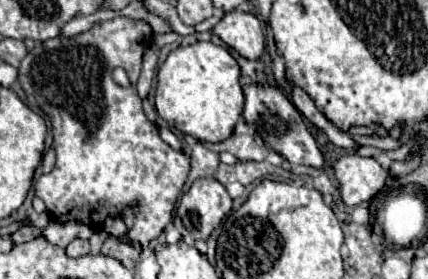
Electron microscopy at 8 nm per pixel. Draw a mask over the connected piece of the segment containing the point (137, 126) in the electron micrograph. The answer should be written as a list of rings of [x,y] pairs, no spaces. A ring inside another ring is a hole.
[[[114,16],[112,20],[104,20],[104,22],[94,22],[90,30],[86,32],[80,32],[78,36],[72,36],[72,38],[50,38],[46,42],[42,42],[40,46],[36,46],[30,54],[26,54],[26,58],[20,62],[20,74],[18,74],[18,80],[20,80],[20,86],[26,94],[34,96],[38,106],[42,108],[42,112],[50,118],[52,122],[52,134],[54,134],[54,152],[56,152],[56,164],[52,168],[50,174],[44,174],[40,176],[40,180],[36,182],[36,196],[46,204],[48,212],[60,220],[60,222],[66,222],[66,220],[80,220],[88,226],[100,226],[104,222],[104,218],[108,216],[120,216],[120,212],[132,204],[138,204],[138,210],[136,210],[136,222],[134,222],[134,228],[130,230],[130,236],[132,240],[138,240],[140,244],[148,244],[152,238],[158,238],[162,234],[162,230],[166,228],[166,224],[172,220],[172,208],[178,200],[178,194],[182,192],[182,186],[188,178],[188,172],[190,172],[190,160],[184,152],[178,152],[174,148],[170,148],[162,138],[160,134],[156,132],[154,124],[144,116],[144,110],[142,110],[142,100],[136,92],[136,80],[140,76],[140,70],[142,70],[142,54],[144,54],[144,48],[146,44],[152,42],[152,28],[146,20],[134,20],[134,18],[126,18],[126,16]],[[114,68],[124,68],[128,78],[130,78],[130,88],[124,88],[124,86],[118,86],[114,80],[112,80],[112,70]]]

